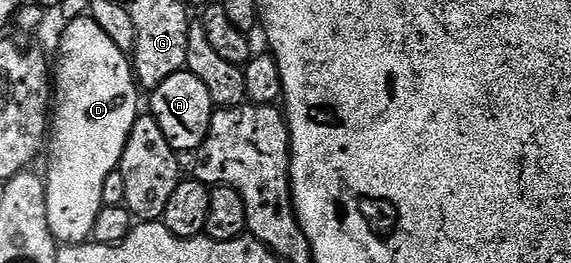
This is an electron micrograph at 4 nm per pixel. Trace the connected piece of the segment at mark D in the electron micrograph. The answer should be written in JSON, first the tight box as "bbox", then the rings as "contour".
{"bbox":[42,16,142,246],"contour":[[[89,16],[71,19],[64,26],[52,67],[54,92],[50,102],[50,140],[46,145],[48,174],[42,177],[48,232],[61,246],[83,245],[91,238],[94,219],[98,219],[98,211],[105,206],[106,175],[117,172],[128,135],[142,113],[142,93],[129,56]]]}

